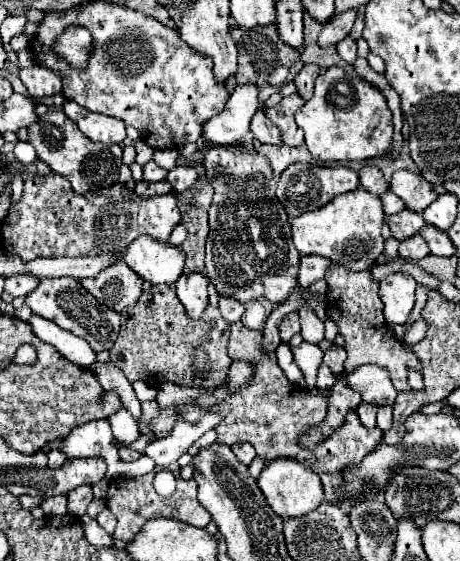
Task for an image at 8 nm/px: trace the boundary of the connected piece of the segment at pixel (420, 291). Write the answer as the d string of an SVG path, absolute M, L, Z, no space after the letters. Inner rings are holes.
M417 286L415 306L410 314L407 324L411 325L420 318L419 314L423 309L423 304L425 304L425 300L427 300L427 292L429 292L429 290L427 290L427 288L425 288L424 286Z

